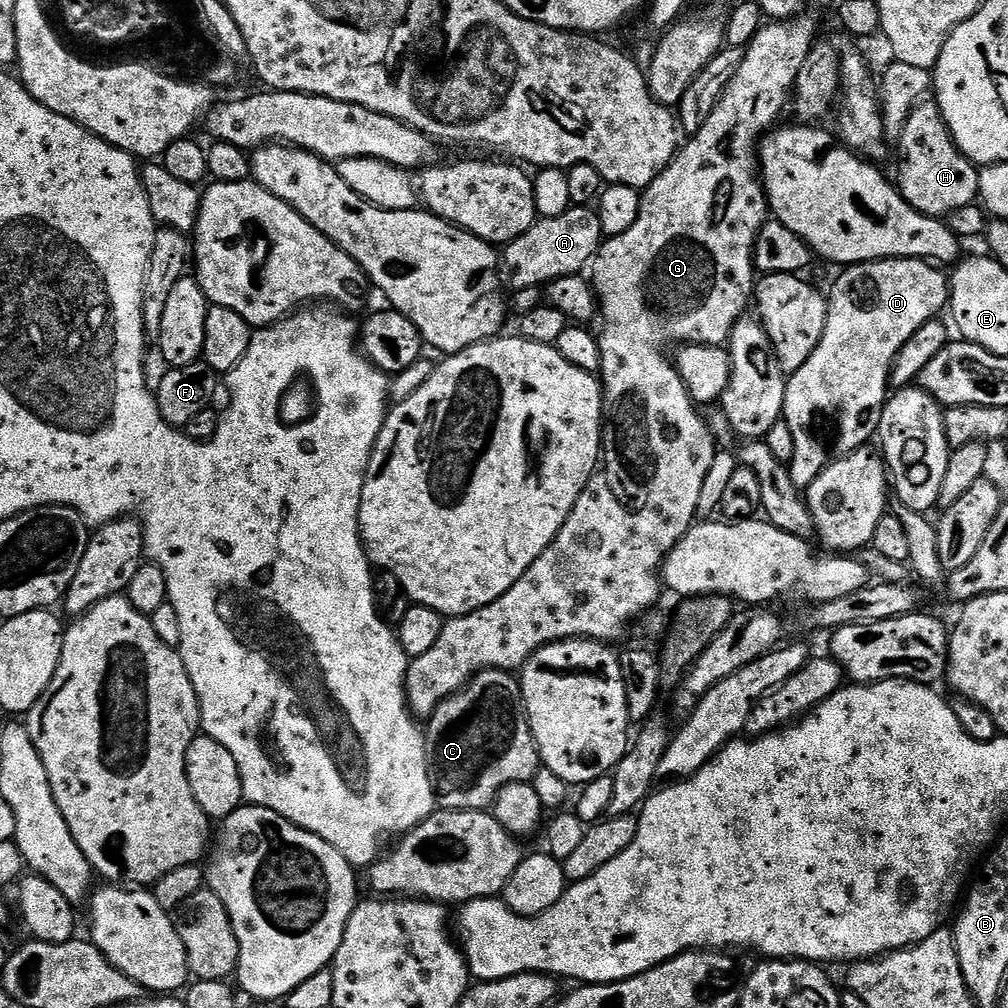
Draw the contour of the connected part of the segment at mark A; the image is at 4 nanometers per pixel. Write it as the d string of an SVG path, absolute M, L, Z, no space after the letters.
M573 206L558 218L537 219L526 234L503 245L499 270L503 287L512 292L540 288L558 278L583 273L599 252L603 236L599 211L588 206Z

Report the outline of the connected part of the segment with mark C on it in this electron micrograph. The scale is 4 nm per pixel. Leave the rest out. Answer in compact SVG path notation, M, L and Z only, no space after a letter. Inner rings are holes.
M488 668L484 672L479 672L464 688L459 688L449 700L443 700L434 710L434 714L427 717L426 735L424 738L424 749L428 755L428 773L432 788L436 791L436 803L441 809L451 810L454 812L478 812L487 809L496 801L496 796L506 786L511 784L527 784L538 774L542 767L540 763L540 751L534 742L534 734L530 730L528 715L524 709L524 699L520 693L519 679L511 672L500 672L497 668Z

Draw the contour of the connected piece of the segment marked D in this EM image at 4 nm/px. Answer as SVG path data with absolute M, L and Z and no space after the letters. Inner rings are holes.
M872 260L868 264L853 264L845 267L841 271L844 273L833 282L832 293L827 293L826 296L828 313L826 314L826 326L822 330L822 338L818 342L818 346L814 346L814 354L810 354L810 358L806 358L806 362L802 362L800 369L787 377L788 385L786 386L782 418L790 426L790 434L794 437L794 458L790 469L794 486L799 490L809 488L814 482L814 478L818 478L818 474L822 474L822 470L826 470L826 466L830 466L833 460L839 460L841 456L857 452L859 448L865 447L869 443L868 439L871 436L873 439L879 433L880 415L890 395L888 378L892 373L892 363L898 350L902 350L902 346L906 346L906 342L910 342L910 338L914 338L914 330L922 330L922 326L926 326L926 322L937 319L941 315L940 311L943 308L945 311L949 307L950 280L945 273L943 276L939 271L943 272L935 263L927 260Z

